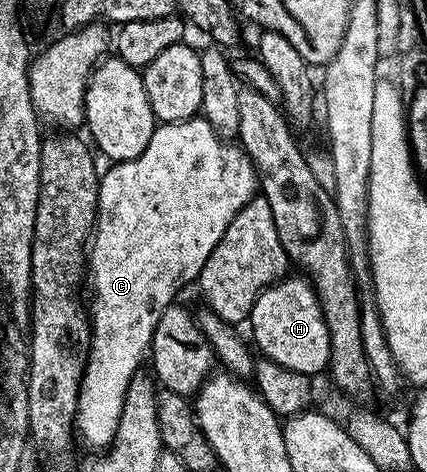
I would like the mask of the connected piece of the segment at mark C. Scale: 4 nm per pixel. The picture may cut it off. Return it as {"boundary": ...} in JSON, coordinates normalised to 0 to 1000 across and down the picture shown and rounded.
{"boundary":[[[461,246],[457,250],[440,250],[433,258],[386,258],[382,263],[368,265],[363,280],[351,288],[351,305],[342,305],[337,320],[323,328],[314,339],[302,343],[276,343],[255,350],[255,360],[248,358],[234,371],[234,405],[230,407],[230,441],[225,443],[225,485],[211,506],[211,606],[215,597],[215,640],[211,631],[211,680],[215,686],[215,733],[206,742],[206,769],[197,775],[197,801],[187,807],[187,845],[183,847],[183,864],[178,867],[178,911],[208,936],[215,945],[234,945],[232,949],[251,949],[262,941],[262,928],[272,919],[272,909],[276,907],[276,890],[286,881],[286,864],[290,862],[290,850],[295,847],[295,831],[304,822],[311,801],[321,799],[328,773],[340,773],[342,752],[356,739],[356,714],[361,712],[361,695],[370,695],[370,678],[379,669],[379,661],[389,650],[405,646],[415,638],[412,621],[429,610],[438,597],[457,600],[466,591],[473,568],[482,559],[482,551],[492,542],[492,534],[501,534],[501,525],[520,508],[520,500],[529,492],[529,483],[539,483],[539,466],[548,466],[548,458],[557,458],[557,449],[567,449],[567,441],[574,432],[604,411],[604,379],[600,375],[600,352],[585,339],[585,331],[571,318],[571,311],[555,305],[543,297],[527,297],[506,282],[506,275],[475,246]]]}

